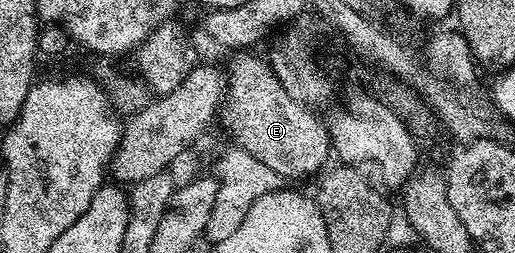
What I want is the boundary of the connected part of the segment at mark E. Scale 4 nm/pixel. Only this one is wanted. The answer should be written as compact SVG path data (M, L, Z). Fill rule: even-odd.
M249 54L234 55L237 57L233 65L227 68L227 95L223 101L225 124L237 139L236 147L254 155L286 181L316 177L326 167L325 159L331 156L326 121L283 90L283 82L273 73L268 59L245 55Z

